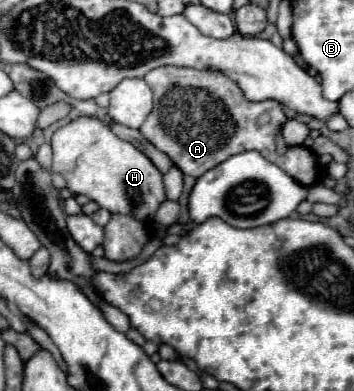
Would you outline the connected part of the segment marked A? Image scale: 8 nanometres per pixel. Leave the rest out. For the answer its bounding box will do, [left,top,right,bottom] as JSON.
[139,66,317,186]

